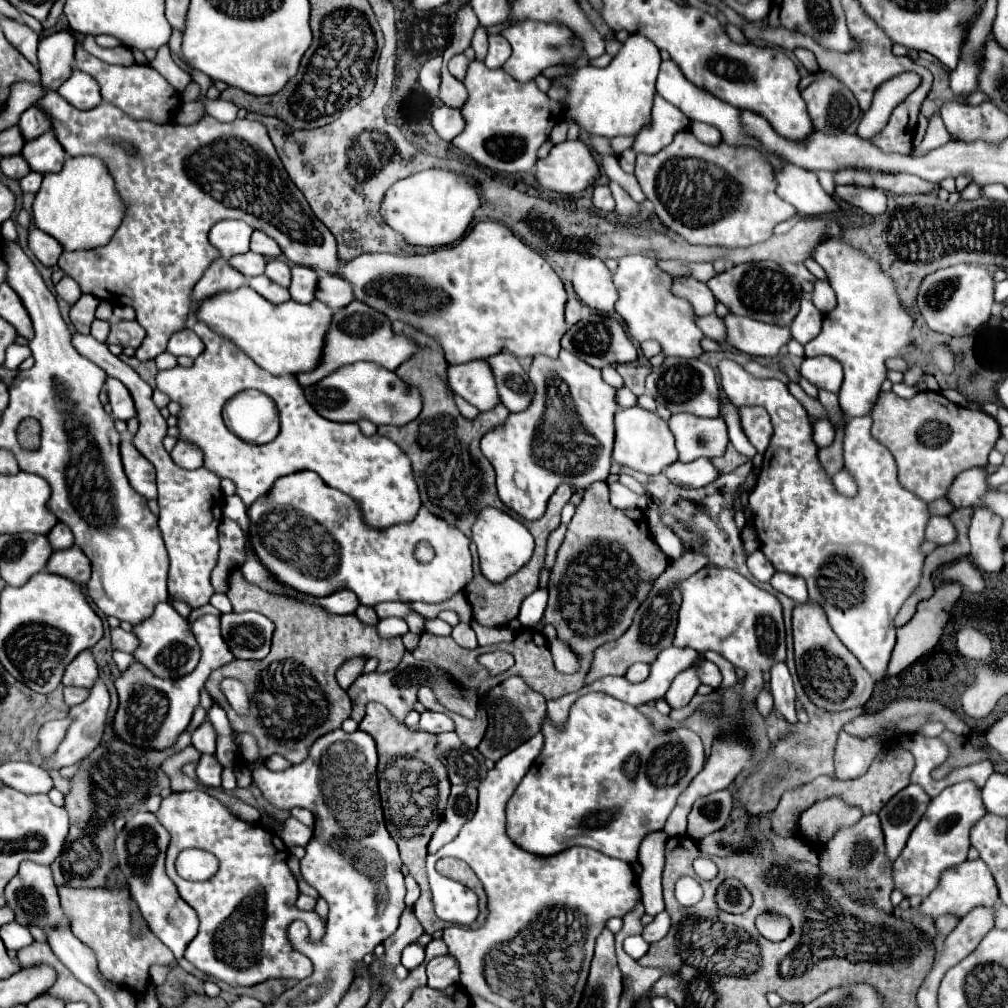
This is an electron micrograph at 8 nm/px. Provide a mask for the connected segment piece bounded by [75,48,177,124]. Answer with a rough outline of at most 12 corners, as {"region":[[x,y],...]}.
{"region":[[75,50],[105,102],[171,122],[177,90],[151,66],[111,66]]}

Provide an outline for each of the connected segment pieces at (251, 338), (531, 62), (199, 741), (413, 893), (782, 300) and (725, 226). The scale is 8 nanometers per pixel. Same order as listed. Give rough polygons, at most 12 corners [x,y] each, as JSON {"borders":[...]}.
{"borders":[[[241,286],[197,320],[281,376],[319,366],[333,310]],[[511,22],[503,70],[529,82],[583,52],[559,22]],[[203,722],[191,732],[201,754],[215,754],[215,730]],[[411,876],[407,882],[405,904],[413,906],[419,898],[419,886]],[[745,262],[707,286],[731,314],[791,326],[801,284],[775,262]],[[677,132],[635,178],[689,244],[745,248],[797,214],[751,146]]]}

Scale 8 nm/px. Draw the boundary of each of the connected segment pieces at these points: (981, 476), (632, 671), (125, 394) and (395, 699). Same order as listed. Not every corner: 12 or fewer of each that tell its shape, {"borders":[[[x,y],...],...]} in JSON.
{"borders":[[[985,466],[961,472],[947,498],[977,506],[989,492]],[[646,663],[633,664],[625,674],[632,683],[647,679],[650,666]],[[107,378],[113,416],[123,422],[137,414],[129,390]],[[405,650],[397,668],[363,674],[347,690],[351,718],[367,702],[403,720],[425,682],[425,666]]]}

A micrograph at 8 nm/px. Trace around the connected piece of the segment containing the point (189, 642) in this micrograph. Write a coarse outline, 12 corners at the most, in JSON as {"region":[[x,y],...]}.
{"region":[[169,602],[133,632],[133,656],[161,678],[185,676],[201,648]]}

